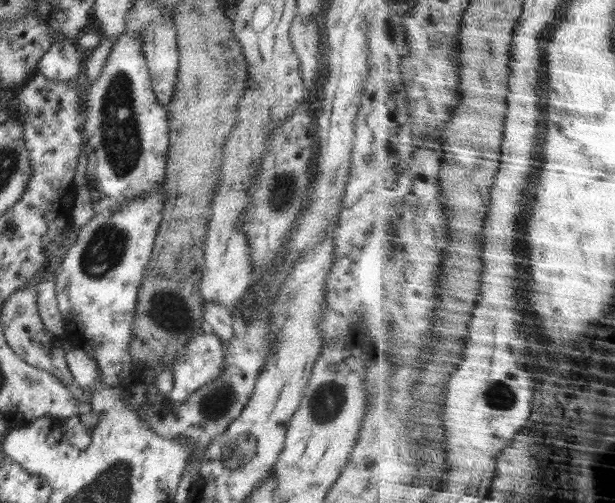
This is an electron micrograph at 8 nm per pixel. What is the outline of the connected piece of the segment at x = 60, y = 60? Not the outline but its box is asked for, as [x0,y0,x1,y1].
[37,38,81,81]

